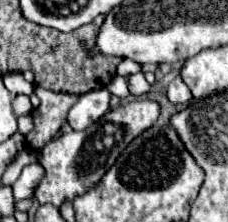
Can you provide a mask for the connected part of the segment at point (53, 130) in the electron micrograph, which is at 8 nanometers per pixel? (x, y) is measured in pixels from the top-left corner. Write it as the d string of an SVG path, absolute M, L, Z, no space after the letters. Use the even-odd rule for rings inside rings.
M41 87L35 89L35 95L41 99L41 105L33 111L35 129L27 135L27 145L35 151L41 151L41 147L67 125L67 111L75 105L79 97L47 91Z

